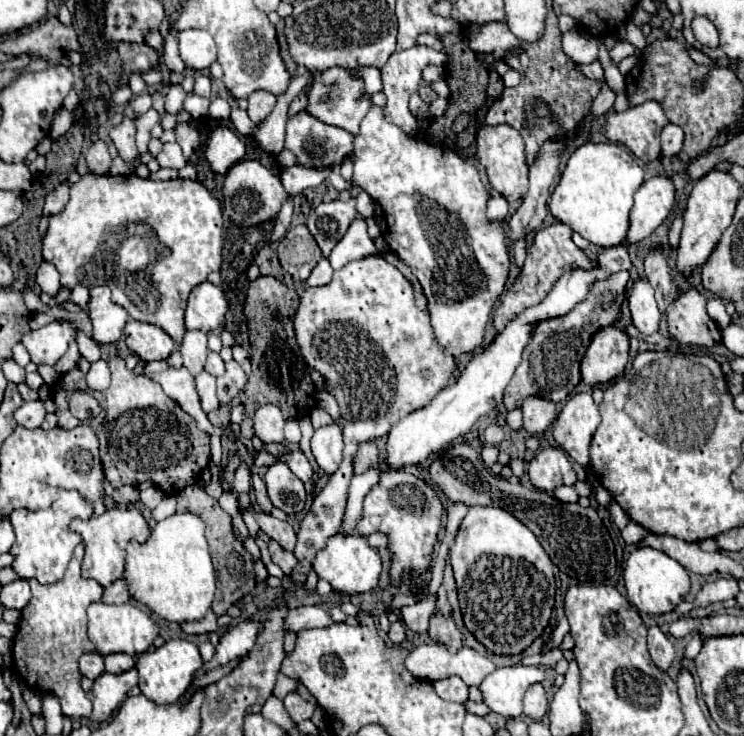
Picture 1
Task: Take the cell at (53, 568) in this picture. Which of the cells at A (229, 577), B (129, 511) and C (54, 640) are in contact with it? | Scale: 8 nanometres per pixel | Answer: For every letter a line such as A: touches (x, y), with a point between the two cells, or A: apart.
A: apart
B: touches (75, 531)
C: touches (63, 573)

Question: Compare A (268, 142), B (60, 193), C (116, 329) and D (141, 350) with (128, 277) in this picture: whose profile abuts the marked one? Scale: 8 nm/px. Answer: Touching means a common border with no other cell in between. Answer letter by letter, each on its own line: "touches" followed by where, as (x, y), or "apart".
A: apart
B: touches (65, 203)
C: touches (111, 299)
D: touches (157, 326)

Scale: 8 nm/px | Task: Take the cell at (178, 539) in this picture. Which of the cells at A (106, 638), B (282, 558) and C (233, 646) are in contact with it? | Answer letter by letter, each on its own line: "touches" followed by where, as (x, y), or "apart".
A: touches (137, 603)
B: apart
C: apart

